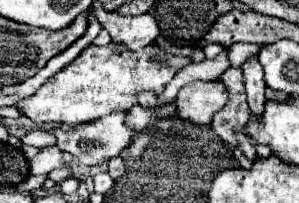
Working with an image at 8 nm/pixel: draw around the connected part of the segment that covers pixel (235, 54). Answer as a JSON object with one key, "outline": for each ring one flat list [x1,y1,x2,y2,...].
{"outline":[[234,43,234,47,228,47,232,67,242,67,242,63,246,63,250,57,258,55,260,49,262,49,262,45,250,45,250,47,246,47,246,43]]}

